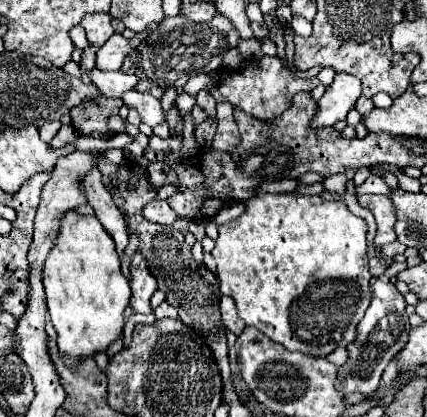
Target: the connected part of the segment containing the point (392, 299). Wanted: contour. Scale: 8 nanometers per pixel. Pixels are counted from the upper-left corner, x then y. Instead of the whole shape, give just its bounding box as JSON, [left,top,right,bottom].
[339,262,409,395]

